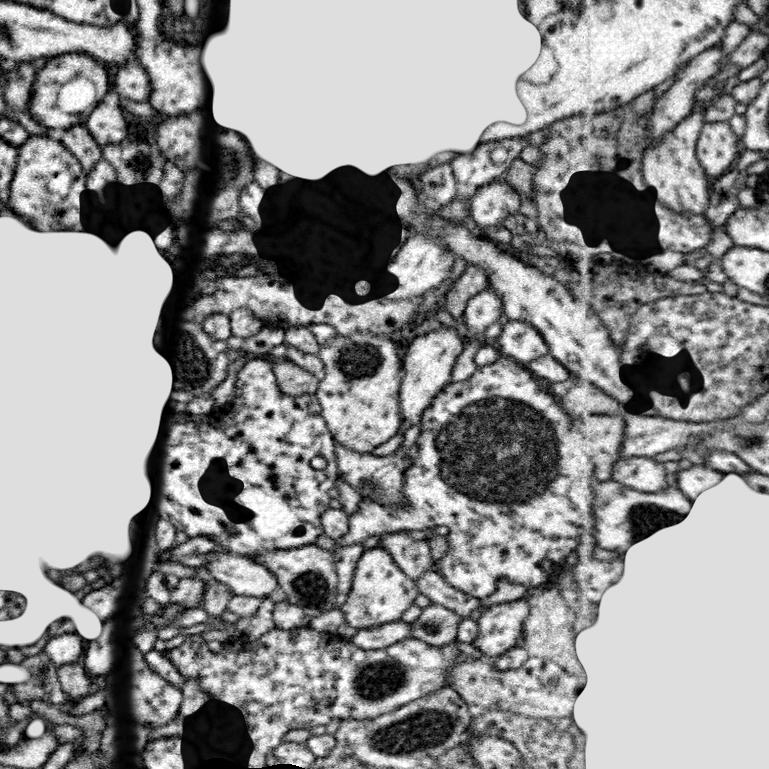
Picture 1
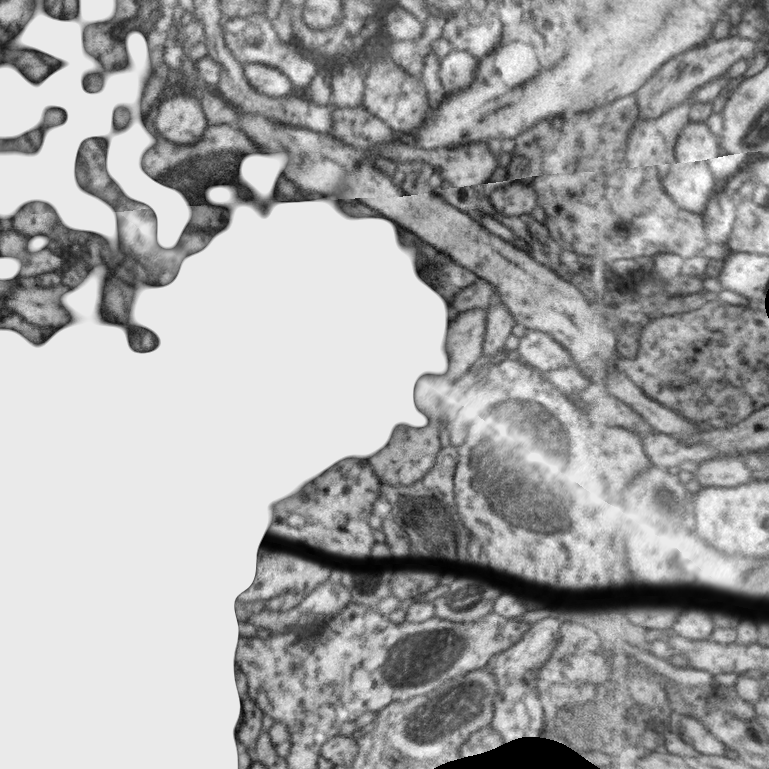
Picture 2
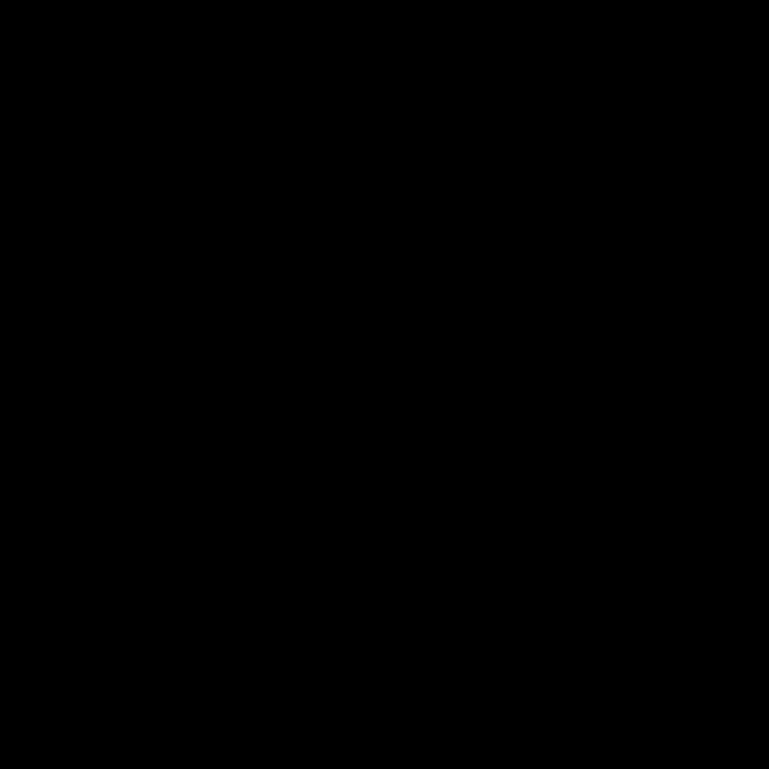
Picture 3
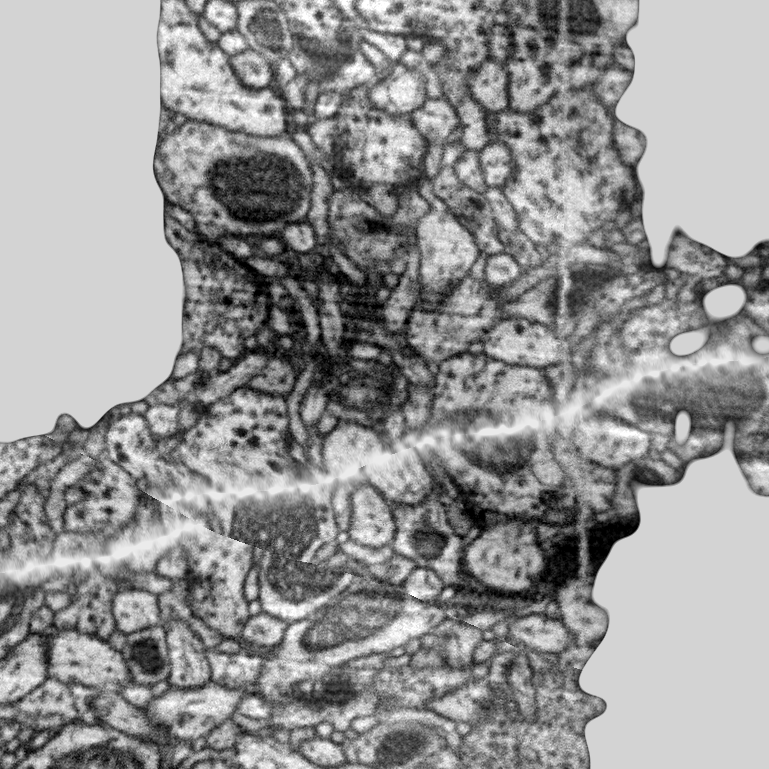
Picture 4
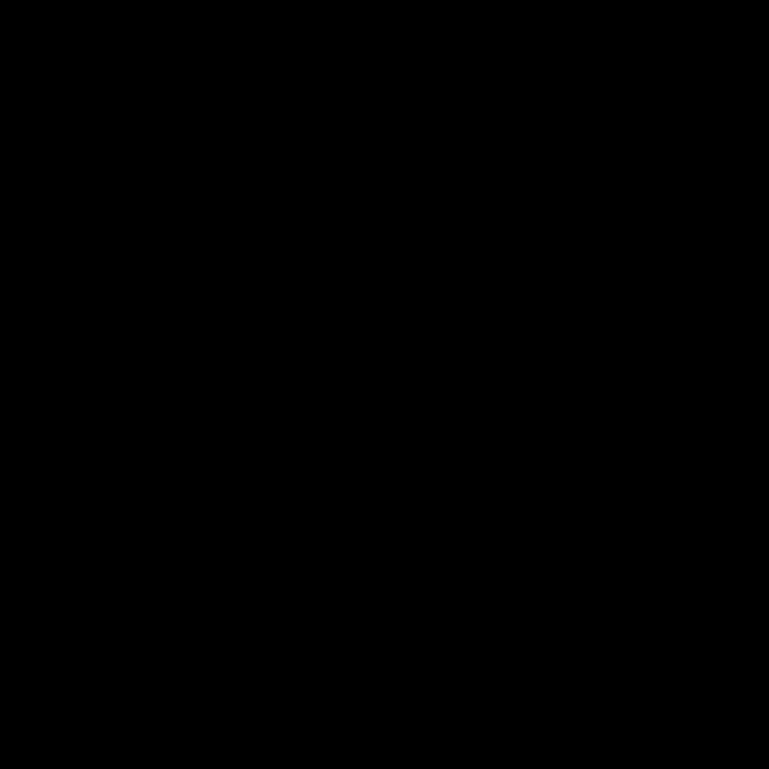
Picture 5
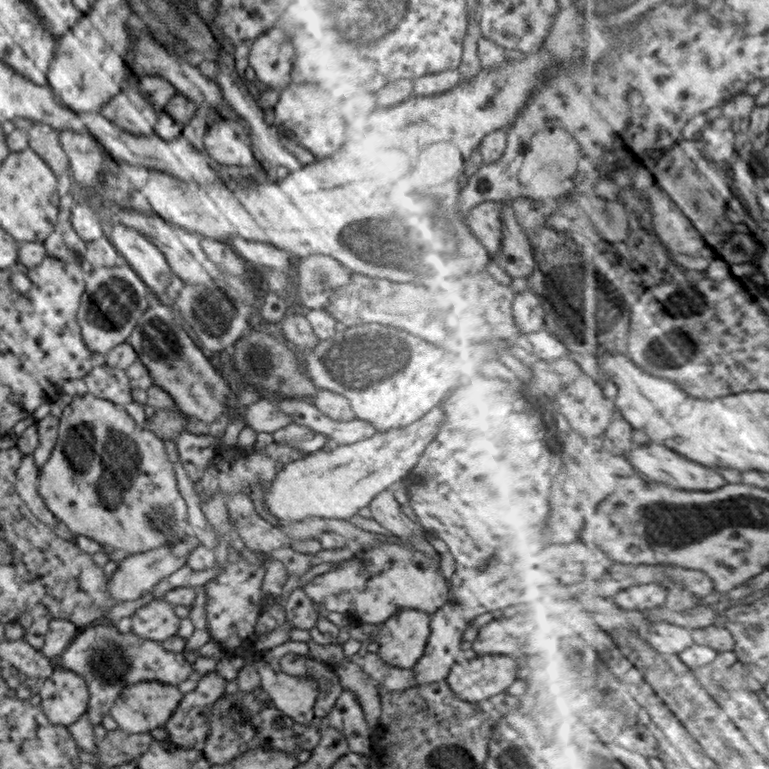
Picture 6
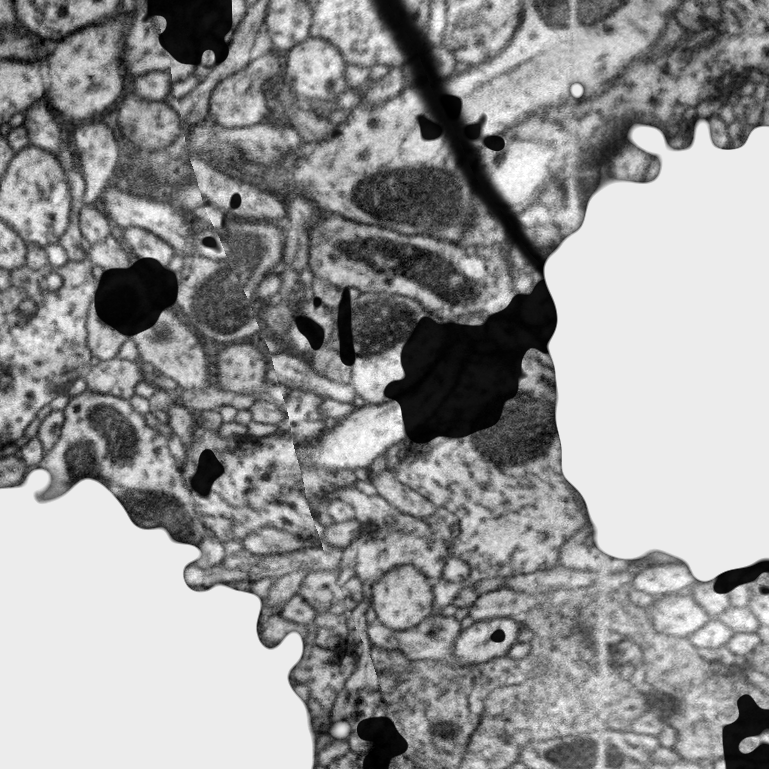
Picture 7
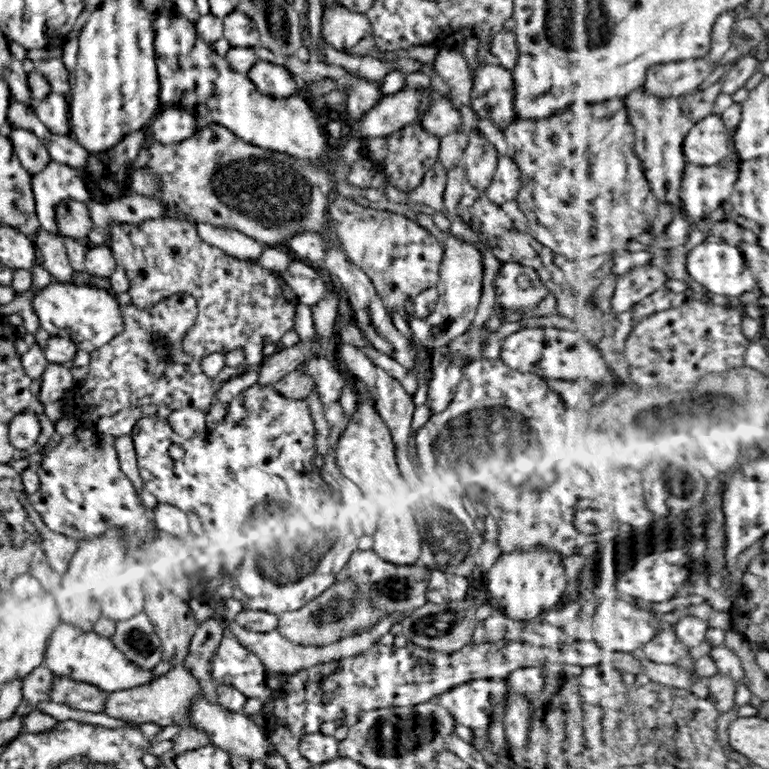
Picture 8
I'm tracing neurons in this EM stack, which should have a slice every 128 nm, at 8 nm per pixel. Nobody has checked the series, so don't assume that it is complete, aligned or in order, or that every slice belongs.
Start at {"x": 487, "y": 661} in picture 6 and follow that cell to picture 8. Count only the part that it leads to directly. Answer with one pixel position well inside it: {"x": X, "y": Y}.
{"x": 527, "y": 583}

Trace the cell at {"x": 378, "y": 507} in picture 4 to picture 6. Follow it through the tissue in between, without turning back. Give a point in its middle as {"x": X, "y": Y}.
{"x": 403, "y": 637}

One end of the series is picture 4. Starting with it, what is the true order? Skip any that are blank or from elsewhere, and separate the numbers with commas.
4, 8, 2, 1, 7, 6

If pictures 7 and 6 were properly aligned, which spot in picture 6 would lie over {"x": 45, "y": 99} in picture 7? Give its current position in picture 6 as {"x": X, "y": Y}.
{"x": 35, "y": 101}

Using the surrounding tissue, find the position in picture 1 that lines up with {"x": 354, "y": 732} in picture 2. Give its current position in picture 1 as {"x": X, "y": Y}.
{"x": 302, "y": 739}

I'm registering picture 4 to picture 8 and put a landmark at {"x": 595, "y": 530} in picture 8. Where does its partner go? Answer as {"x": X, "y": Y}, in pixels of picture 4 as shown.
{"x": 570, "y": 522}

